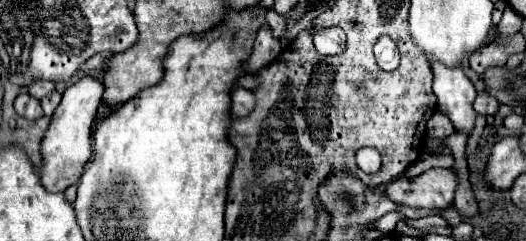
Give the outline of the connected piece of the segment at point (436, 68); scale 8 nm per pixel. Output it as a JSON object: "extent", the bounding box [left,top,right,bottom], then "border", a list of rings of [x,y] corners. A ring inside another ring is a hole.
{"extent":[433,63,477,135],"border":[[[433,63],[433,93],[437,97],[437,107],[443,111],[455,131],[471,135],[475,129],[477,113],[473,111],[473,101],[477,91],[473,83],[465,77],[463,69],[449,69],[441,63]]]}

